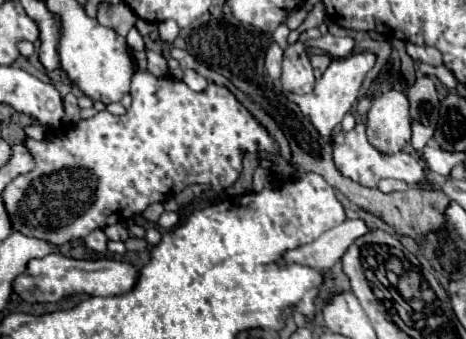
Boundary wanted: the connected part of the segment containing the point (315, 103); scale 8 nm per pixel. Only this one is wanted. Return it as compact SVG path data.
M363 52L363 54L351 54L347 58L333 58L329 68L323 72L323 76L317 80L315 84L315 90L307 96L297 96L297 94L291 94L289 98L301 108L301 112L311 120L311 124L317 128L317 132L323 136L323 138L329 138L333 128L343 120L343 116L351 110L351 106L357 102L357 96L359 96L359 88L361 88L361 82L365 78L365 74L373 68L375 64L375 56L369 54L369 52Z

